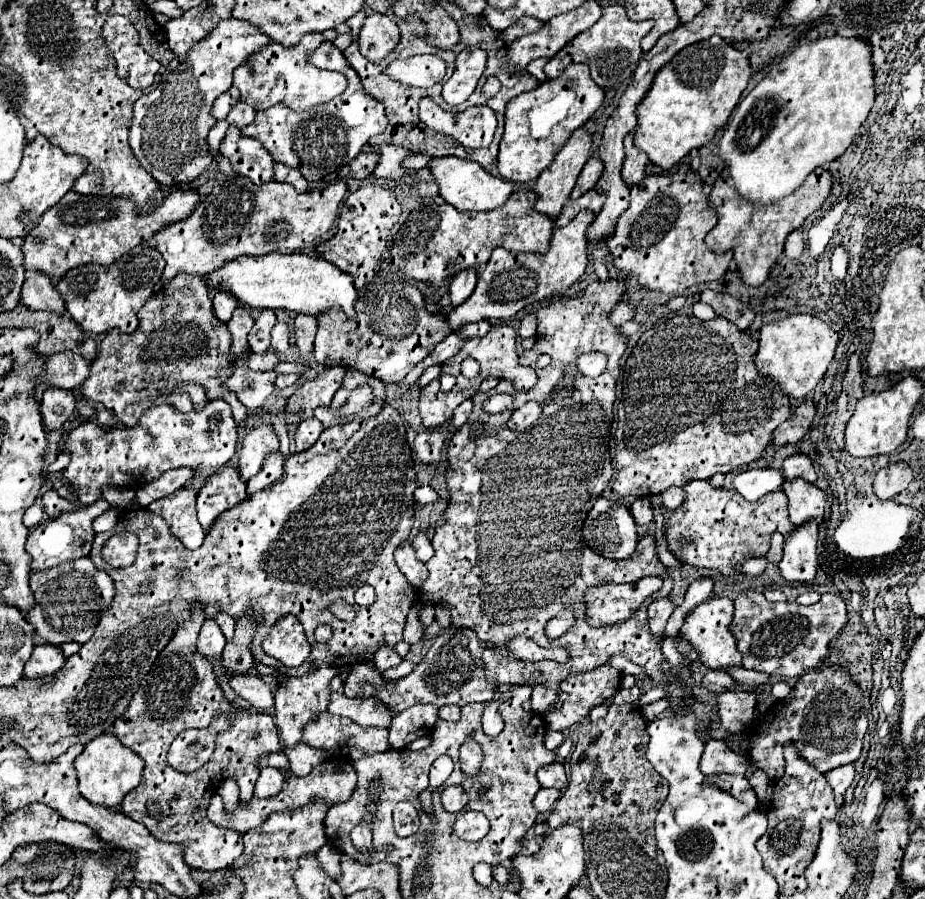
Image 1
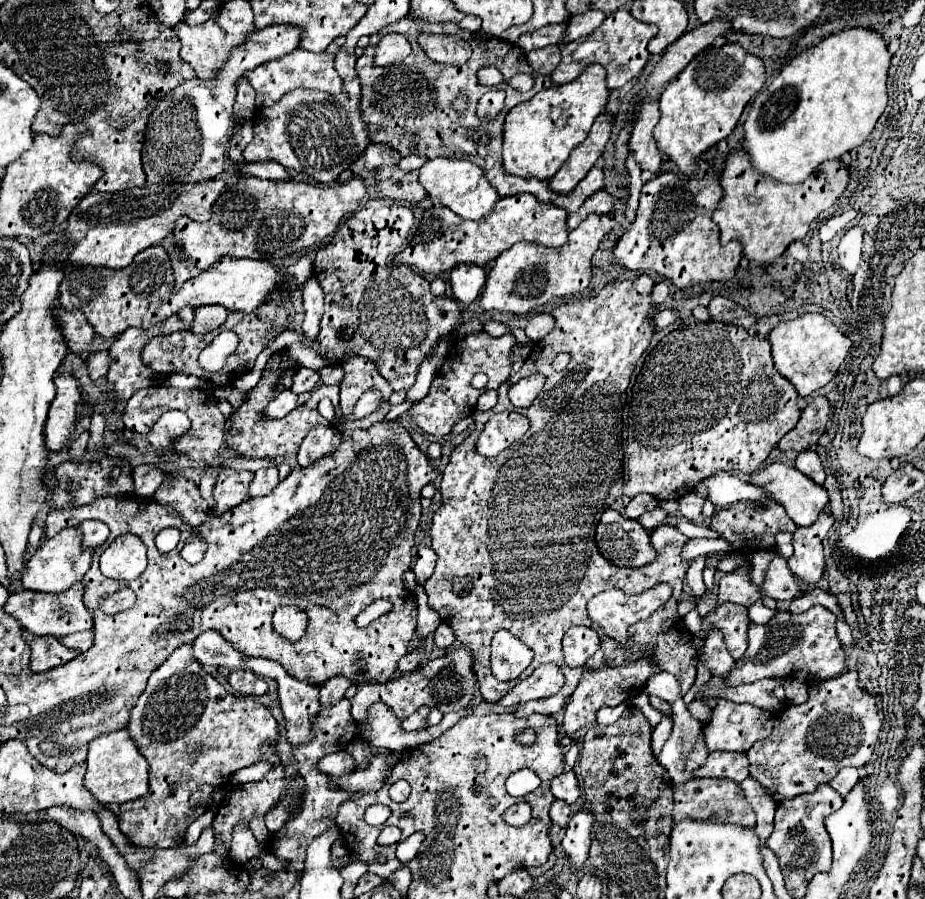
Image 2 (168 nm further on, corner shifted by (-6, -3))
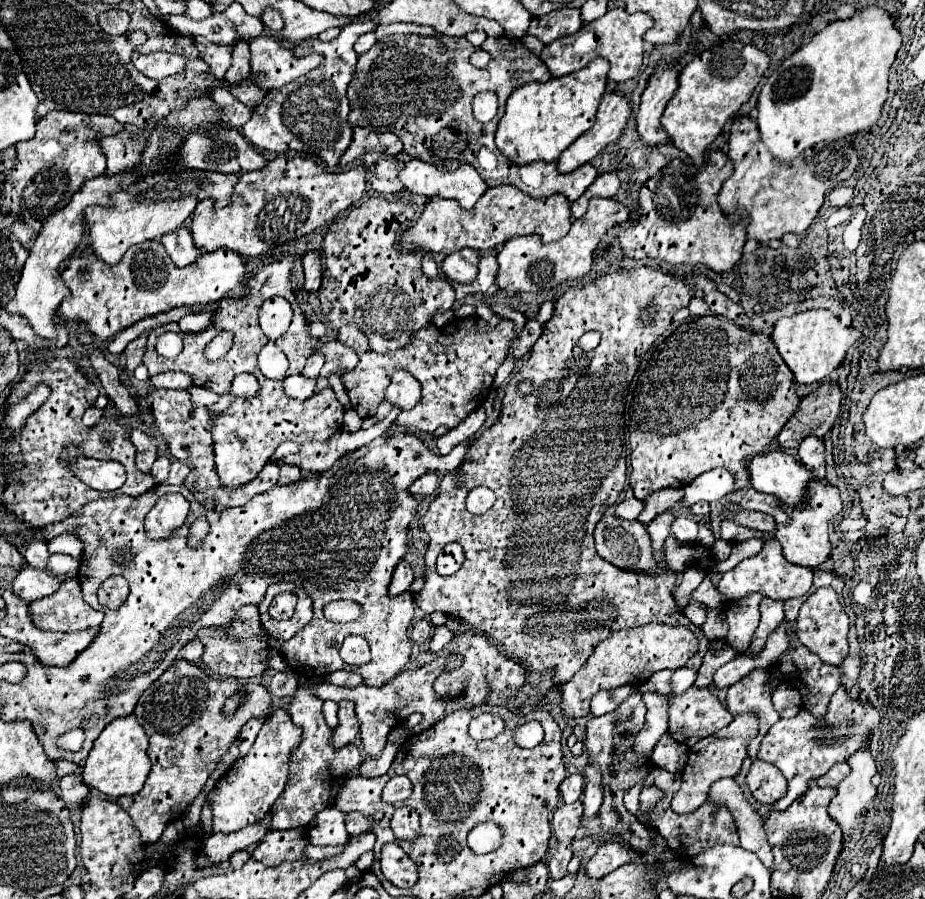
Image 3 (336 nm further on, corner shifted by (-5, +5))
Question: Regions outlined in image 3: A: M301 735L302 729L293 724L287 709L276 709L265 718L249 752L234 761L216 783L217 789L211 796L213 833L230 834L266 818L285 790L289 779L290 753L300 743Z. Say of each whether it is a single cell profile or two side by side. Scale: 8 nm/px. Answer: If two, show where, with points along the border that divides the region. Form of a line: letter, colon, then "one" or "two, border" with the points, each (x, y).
A: one

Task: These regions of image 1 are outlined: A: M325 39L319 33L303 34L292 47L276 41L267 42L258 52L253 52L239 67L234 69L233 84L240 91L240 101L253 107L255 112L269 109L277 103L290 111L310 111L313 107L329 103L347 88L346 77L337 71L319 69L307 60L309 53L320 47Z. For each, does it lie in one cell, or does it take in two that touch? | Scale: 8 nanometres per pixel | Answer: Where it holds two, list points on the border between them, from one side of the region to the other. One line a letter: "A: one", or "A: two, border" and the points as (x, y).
A: one

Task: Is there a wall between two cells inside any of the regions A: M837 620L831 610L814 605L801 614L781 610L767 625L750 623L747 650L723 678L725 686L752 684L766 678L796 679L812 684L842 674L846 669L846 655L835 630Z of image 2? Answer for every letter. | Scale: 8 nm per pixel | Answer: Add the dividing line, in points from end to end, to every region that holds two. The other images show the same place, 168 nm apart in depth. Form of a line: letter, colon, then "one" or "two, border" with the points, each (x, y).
A: one

